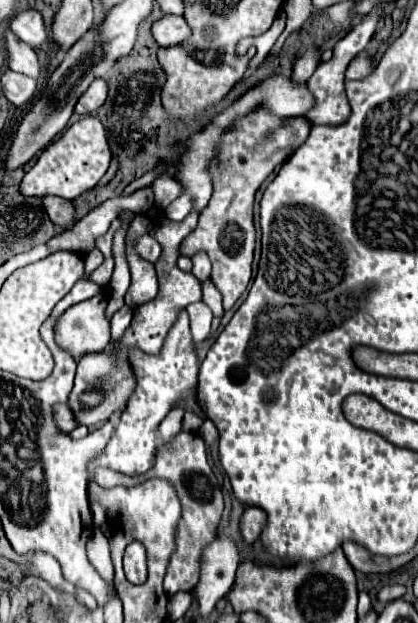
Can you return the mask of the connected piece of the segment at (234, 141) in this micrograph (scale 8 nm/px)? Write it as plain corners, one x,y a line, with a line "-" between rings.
254,111
248,117
244,117
240,123
232,127
232,131
226,133
220,149
220,159
212,165
212,181
214,181
214,193
208,203
208,207
200,213
198,227
184,239
180,245
182,253
186,257
192,257
196,251
204,249
212,261
212,283
222,293
222,305
225,311
230,310
248,286
252,275
252,262
254,255
254,217
252,217
252,205
254,195
262,181
276,169
276,165
284,163
308,137
310,123
304,117
290,117
288,123
282,125
282,117
274,117
268,111

